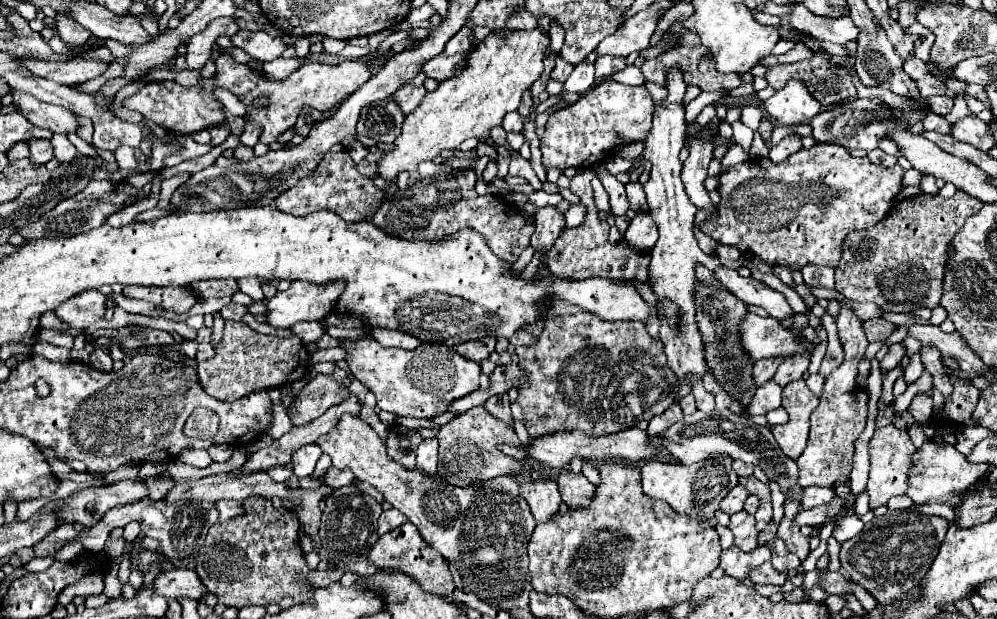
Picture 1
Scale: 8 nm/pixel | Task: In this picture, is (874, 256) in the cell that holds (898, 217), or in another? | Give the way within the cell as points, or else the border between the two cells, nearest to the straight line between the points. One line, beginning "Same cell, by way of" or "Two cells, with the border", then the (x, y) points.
Same cell, by way of (888, 236)

